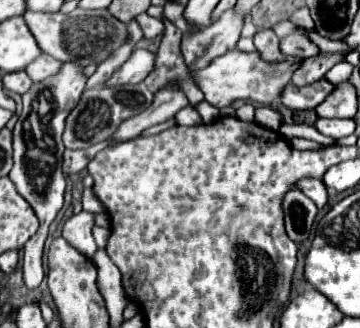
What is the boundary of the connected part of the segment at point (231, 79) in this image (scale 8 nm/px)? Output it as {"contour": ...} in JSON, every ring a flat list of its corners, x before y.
{"contour":[[230,50,214,58,206,68,192,72,192,80,204,92,206,102,210,102,216,108,230,106,236,100,250,100,270,106,272,102,276,102,282,88,290,82,290,76,298,66,300,66,300,58,288,58,282,64,266,64,260,60,258,52,248,54,242,50]]}

